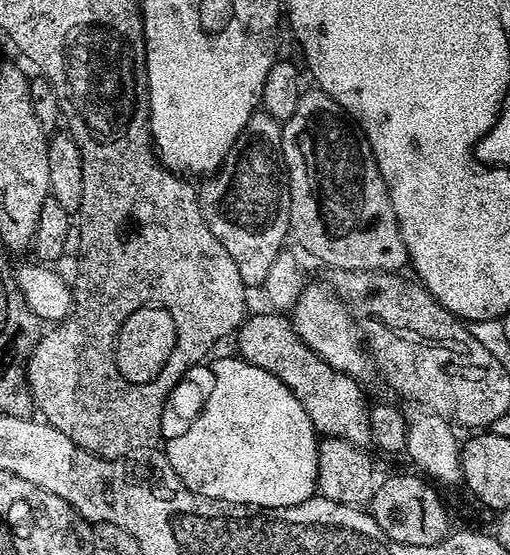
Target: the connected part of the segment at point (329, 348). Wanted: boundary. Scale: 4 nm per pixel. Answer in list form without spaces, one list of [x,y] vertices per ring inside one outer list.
[[[307,284],[299,294],[292,310],[294,330],[298,332],[299,339],[331,367],[347,373],[349,377],[363,379],[362,377],[369,375],[370,365],[372,369],[371,358],[363,342],[362,345],[358,342],[358,333],[354,330],[356,318],[351,306],[331,286],[330,289],[326,285]]]

